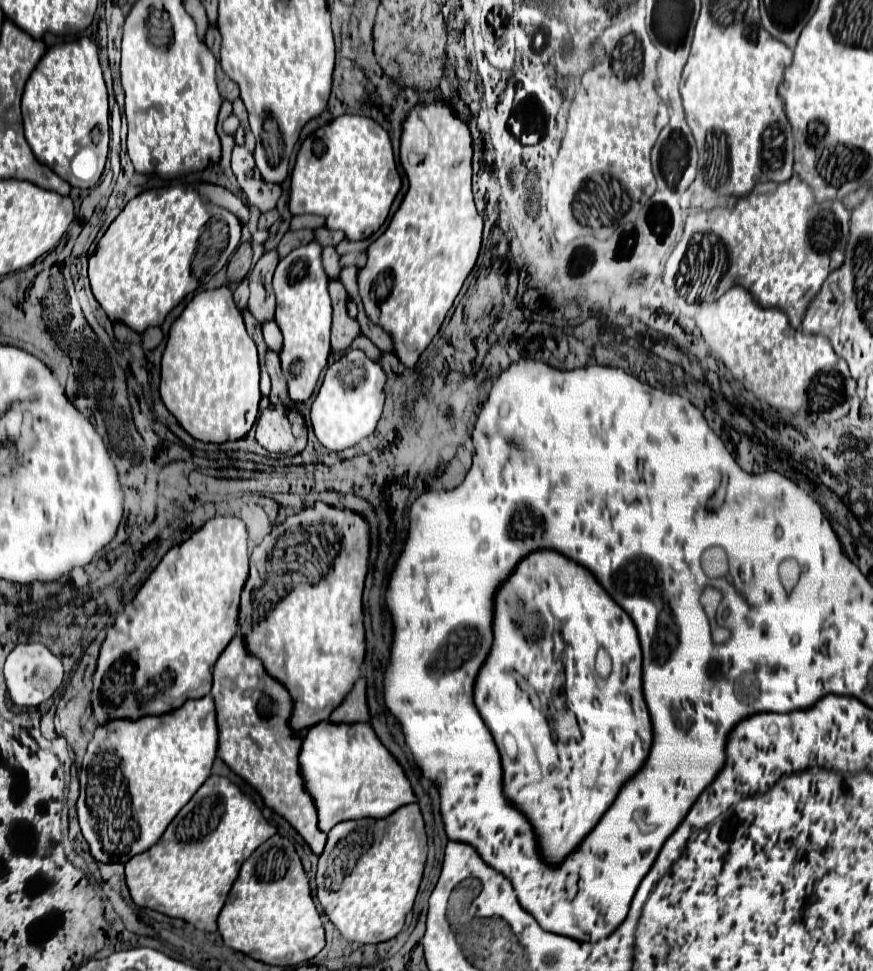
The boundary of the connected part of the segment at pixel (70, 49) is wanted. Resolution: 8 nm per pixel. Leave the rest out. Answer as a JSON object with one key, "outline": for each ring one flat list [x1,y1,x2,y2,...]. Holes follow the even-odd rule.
{"outline":[[80,37,72,43,54,45,42,55,40,63,36,65,24,87,22,117,26,141,40,163,48,165,58,177,68,181,72,187,90,189,100,180,109,151,108,93,98,63,98,47,88,37],[90,145,96,145,98,153]]}

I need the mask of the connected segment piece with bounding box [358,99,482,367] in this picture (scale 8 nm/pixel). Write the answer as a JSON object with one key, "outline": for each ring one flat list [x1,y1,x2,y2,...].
{"outline":[[436,99,436,101,430,103,430,105,424,105,424,103,414,105,414,107,408,111,408,115,404,117,404,121,402,121,400,163,402,163,402,169,404,169,404,173,406,173,406,177,408,177,410,187,408,187,408,191,406,191,406,195,404,195,404,201,400,203,398,211,394,213,394,217,392,217,390,225,388,225,388,229,368,247,368,251,366,251,366,253,368,253,368,261,366,261,366,267,358,271,358,285,360,285,362,303,364,303,364,309,366,309,368,317,370,317,370,321,382,325,382,327,392,335,392,339,394,339,394,349,396,349,394,353,398,355,398,359,400,359,406,367,414,367,414,365,416,365,420,353,428,347,428,343,432,341,432,337,438,333,438,329,440,329,440,325,442,325,446,313,450,311,450,307,452,307,456,295,460,293,460,289,462,289,466,277,468,277,470,271,474,269,476,259,478,259,478,253,480,253,480,243,482,243,482,217,478,215,478,211,476,211,476,207,474,207,474,199,472,199,472,153,474,153,474,149,472,149,472,135,470,135,468,125,456,115,456,111,452,109,452,105,446,103,446,101,442,101,442,99]]}

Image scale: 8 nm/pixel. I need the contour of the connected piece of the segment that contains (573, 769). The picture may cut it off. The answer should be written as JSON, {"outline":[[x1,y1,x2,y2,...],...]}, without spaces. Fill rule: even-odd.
{"outline":[[556,551,528,555,516,575,512,575,512,581,500,589,496,603,496,643,476,679,474,699,500,749,508,799,516,801,516,807,536,827,544,859,560,863,612,805,622,783,642,767,652,745,650,715,642,697,642,651,632,619,584,567,564,559],[600,649,606,649,612,657,612,673,606,681,594,671],[562,691,568,709,578,719,582,735,566,743,558,739,548,721,554,705,552,699],[532,693,540,699,540,707,534,705]]}

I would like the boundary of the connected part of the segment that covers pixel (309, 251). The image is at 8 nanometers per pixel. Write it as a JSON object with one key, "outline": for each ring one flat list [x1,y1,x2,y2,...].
{"outline":[[318,241,294,249,284,257,274,273,276,293,276,323,284,335,284,347,280,353,282,371,288,379,288,391,294,401,306,401,320,379,322,369,330,355,330,327,332,305,328,295,328,275,322,267,322,247]]}

